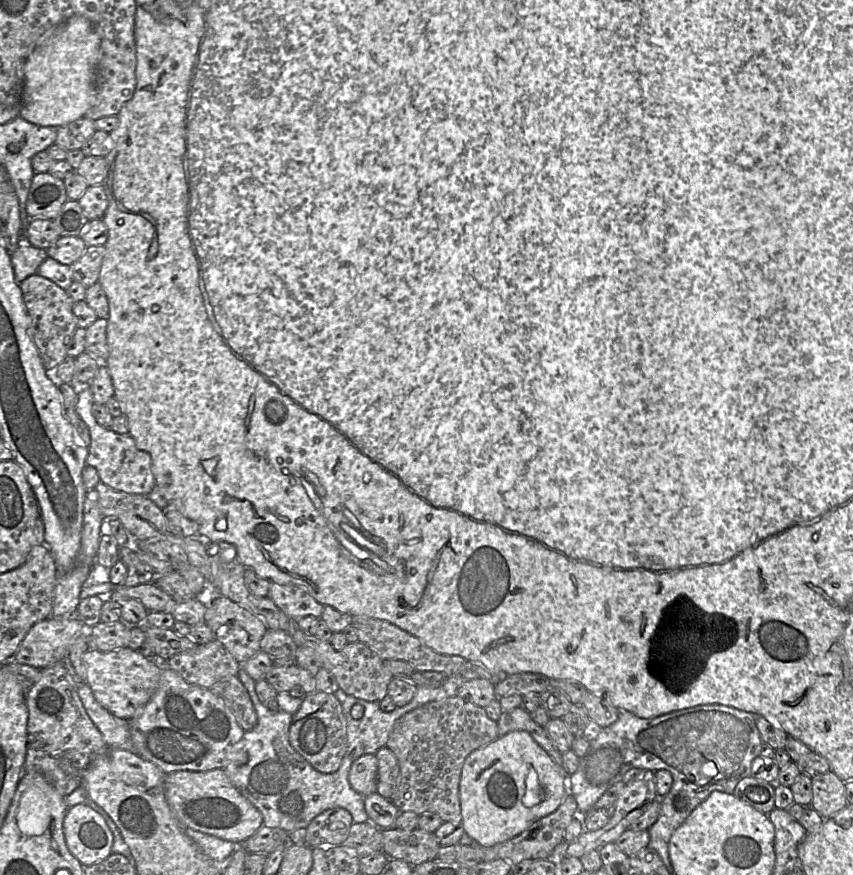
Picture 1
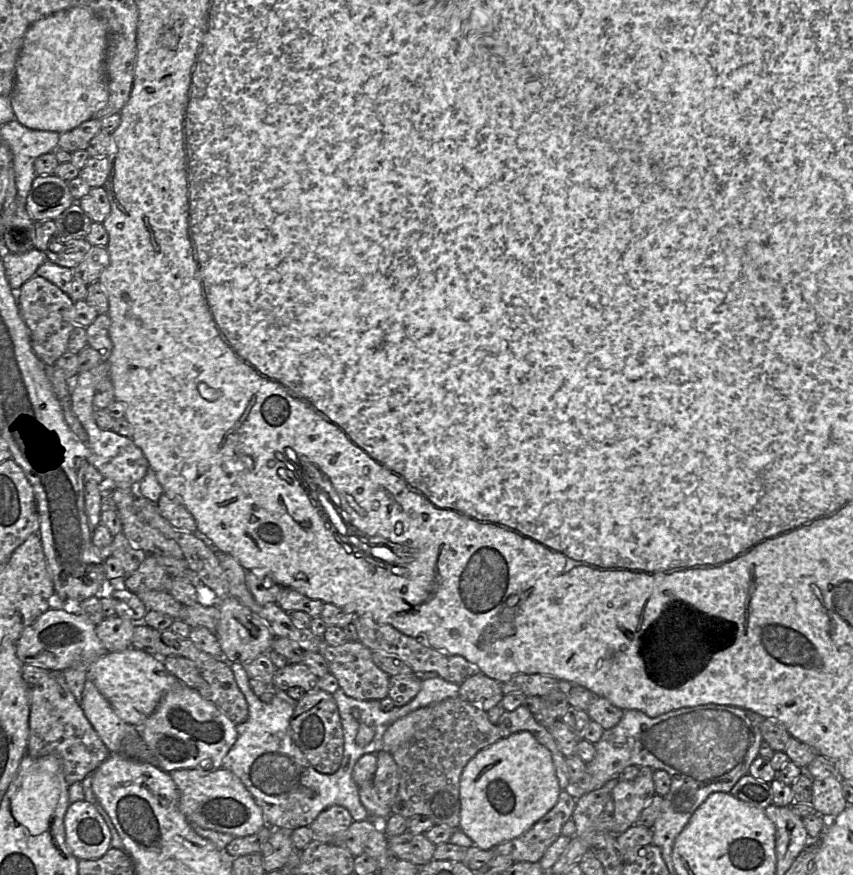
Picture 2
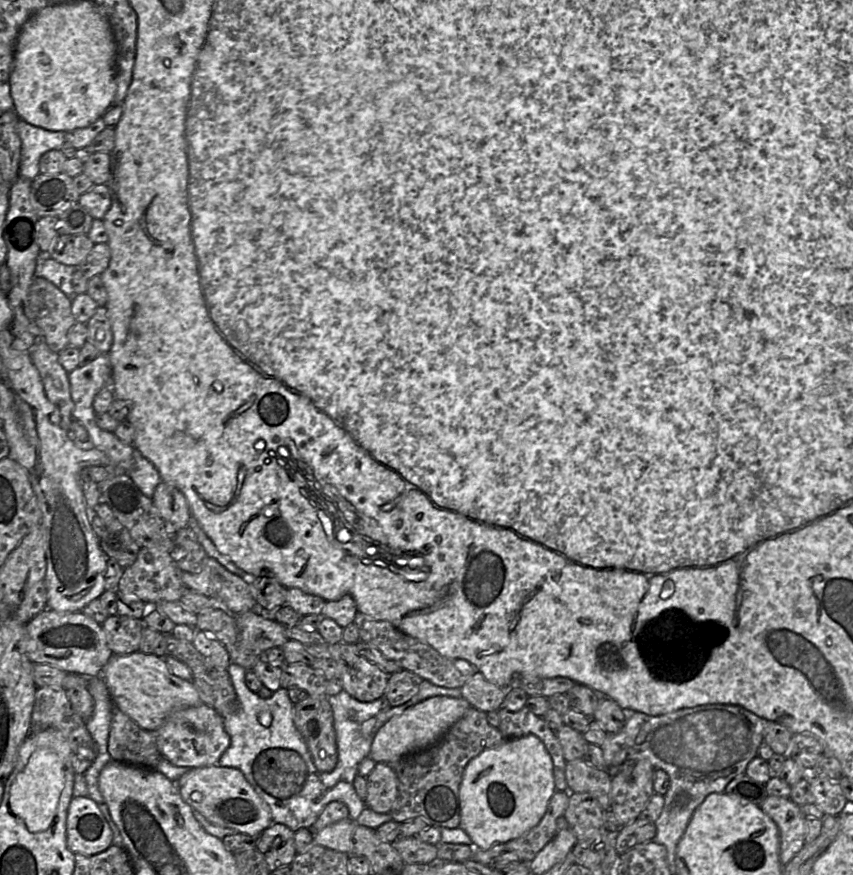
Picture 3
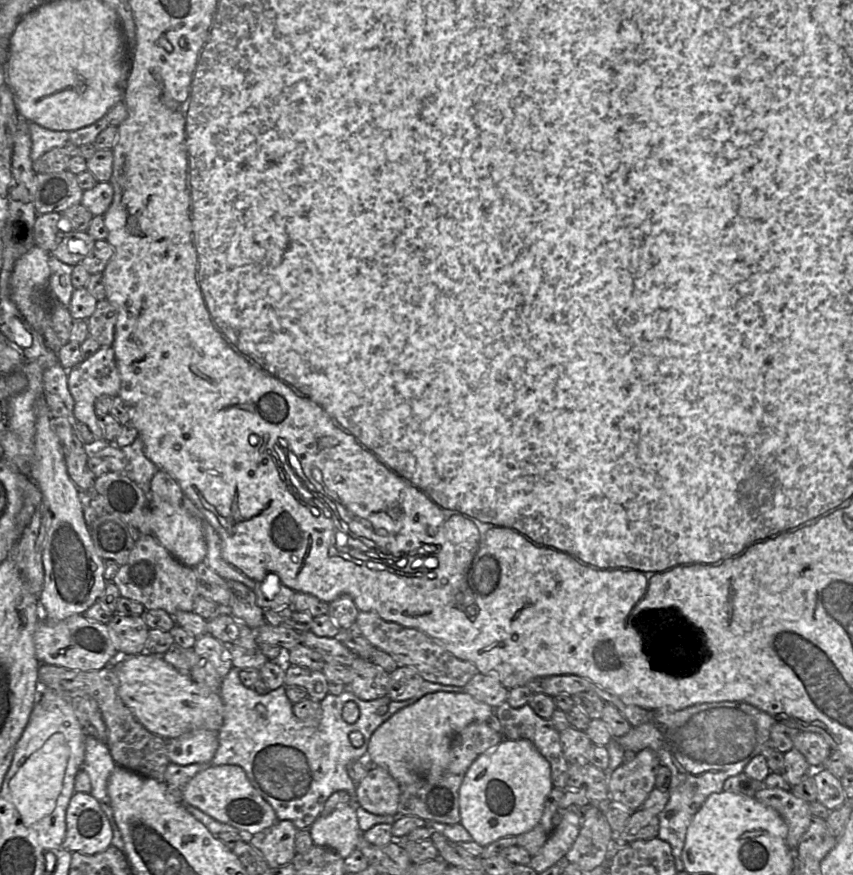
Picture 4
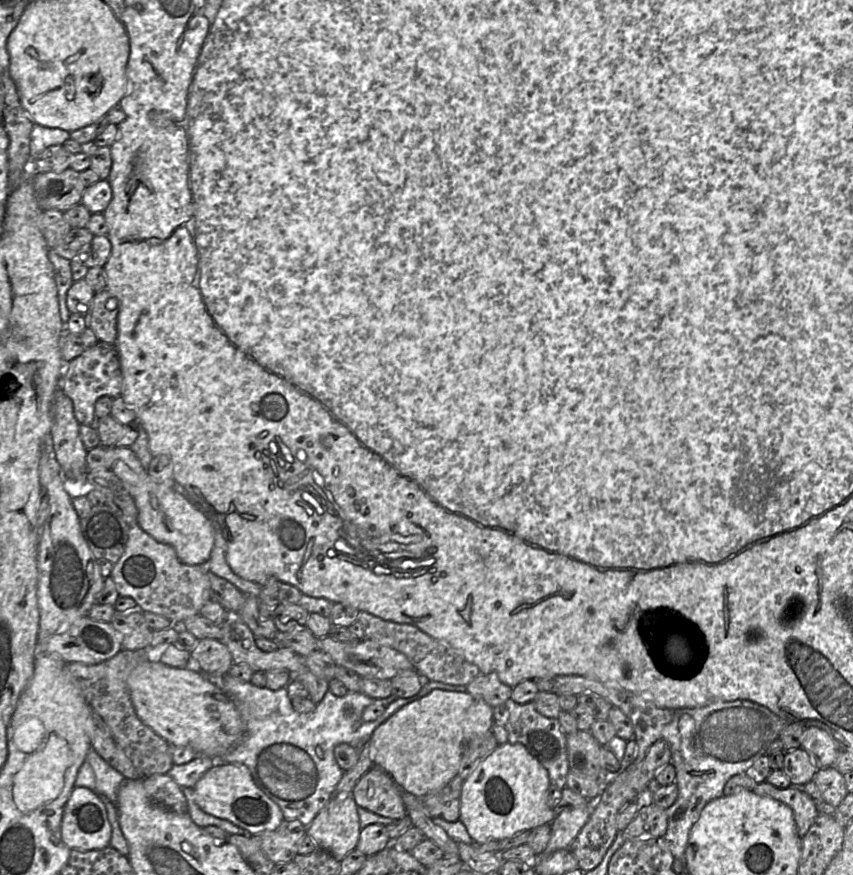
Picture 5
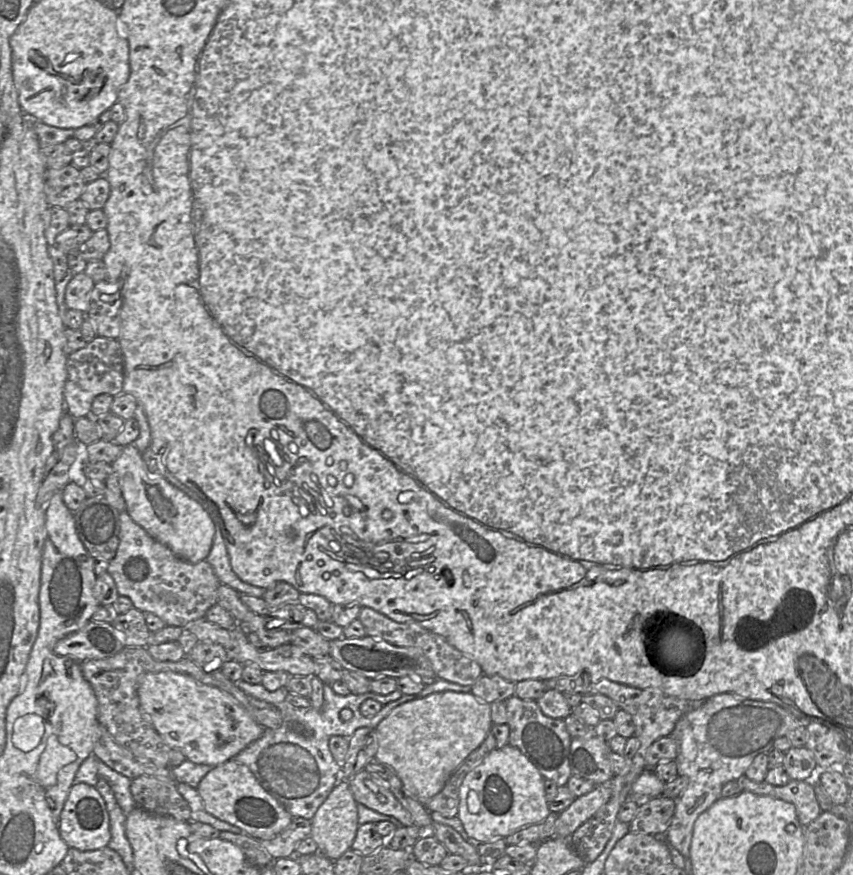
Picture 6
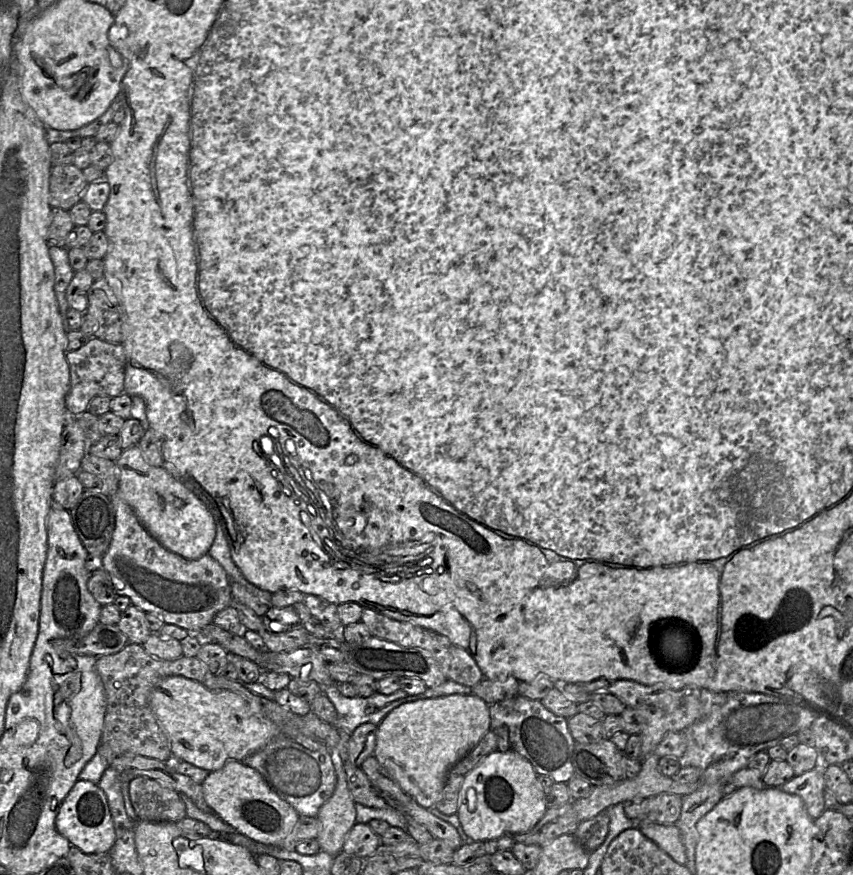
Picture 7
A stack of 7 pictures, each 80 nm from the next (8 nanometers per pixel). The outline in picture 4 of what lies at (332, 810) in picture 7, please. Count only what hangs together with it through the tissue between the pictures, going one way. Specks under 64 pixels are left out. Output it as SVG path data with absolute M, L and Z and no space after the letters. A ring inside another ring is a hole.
M351 802L327 816L318 817L309 832L314 845L331 848L344 859L356 849L358 837L363 833Z

